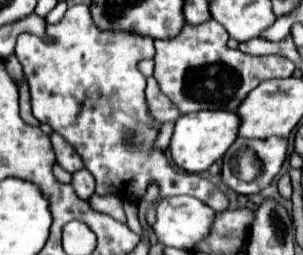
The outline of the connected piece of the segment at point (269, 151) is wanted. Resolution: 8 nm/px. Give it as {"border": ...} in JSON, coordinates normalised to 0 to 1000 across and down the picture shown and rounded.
{"border":[[[782,541],[782,549],[795,549],[789,565],[802,580],[822,580],[822,588],[842,596],[842,612],[861,627],[868,675],[861,675],[855,698],[842,698],[828,714],[795,714],[769,682],[752,616],[746,612],[736,639],[752,639],[752,663],[759,667],[749,667],[749,651],[736,659],[729,714],[756,745],[769,745],[782,761],[842,761],[842,753],[868,745],[875,729],[888,729],[894,706],[921,682],[927,643],[947,620],[947,549],[934,549],[934,541],[888,541],[888,549],[809,549],[809,541]]]}

